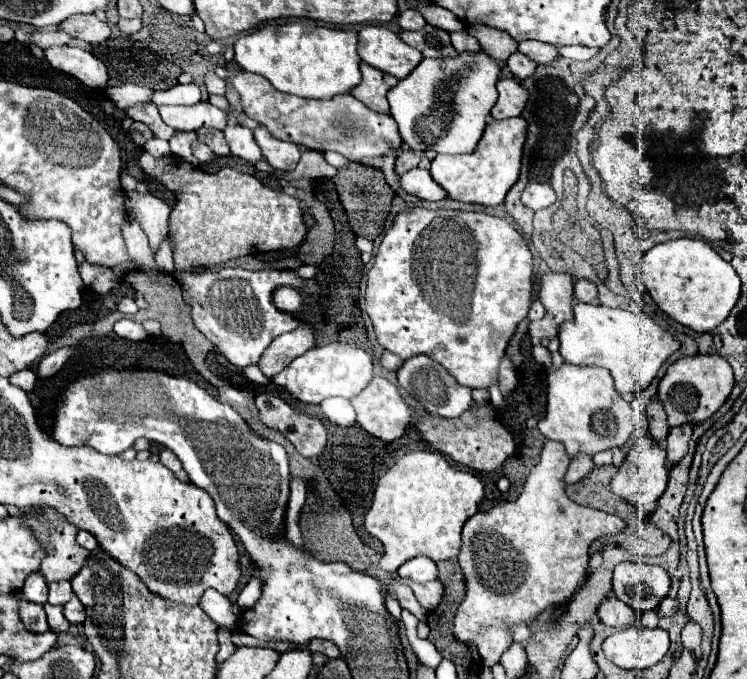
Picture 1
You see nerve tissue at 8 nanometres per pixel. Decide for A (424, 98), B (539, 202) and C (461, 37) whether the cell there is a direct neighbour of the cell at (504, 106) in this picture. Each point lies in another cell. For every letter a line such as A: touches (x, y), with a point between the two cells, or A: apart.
A: touches (497, 97)
B: apart
C: apart

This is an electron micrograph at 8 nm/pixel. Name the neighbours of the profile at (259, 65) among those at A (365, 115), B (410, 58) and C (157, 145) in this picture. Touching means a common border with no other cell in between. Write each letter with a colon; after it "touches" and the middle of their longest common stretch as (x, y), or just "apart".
A: touches (288, 92)
B: touches (356, 47)
C: apart

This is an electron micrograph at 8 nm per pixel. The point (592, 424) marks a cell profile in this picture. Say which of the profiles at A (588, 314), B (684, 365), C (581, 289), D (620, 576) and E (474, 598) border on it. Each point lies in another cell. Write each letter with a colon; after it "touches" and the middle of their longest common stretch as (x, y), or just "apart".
A: touches (600, 367)
B: apart
C: apart
D: apart
E: touches (562, 445)

